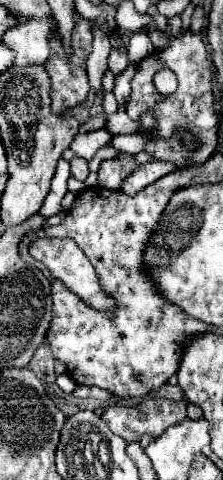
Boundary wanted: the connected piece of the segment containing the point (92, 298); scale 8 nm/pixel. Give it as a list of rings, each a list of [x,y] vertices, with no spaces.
[[[38,238],[30,244],[30,254],[40,260],[54,278],[62,280],[74,294],[78,294],[82,300],[86,300],[90,306],[98,310],[108,310],[114,306],[114,300],[102,292],[102,286],[98,282],[98,276],[94,274],[94,266],[90,266],[90,260],[86,254],[78,248],[76,242],[70,240],[60,240],[60,238]]]

